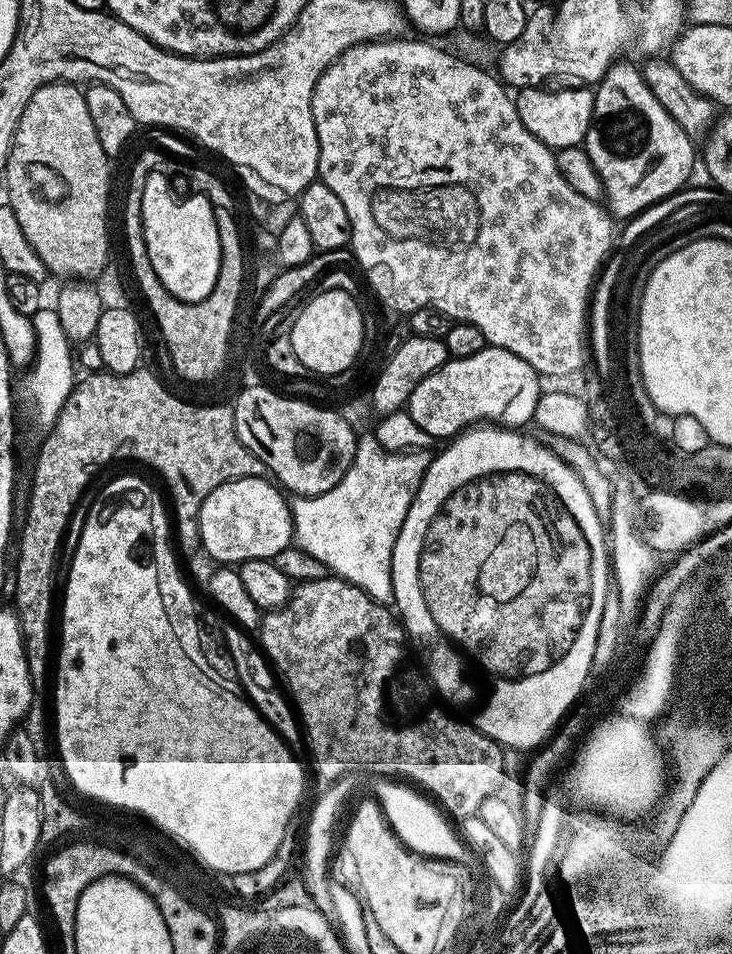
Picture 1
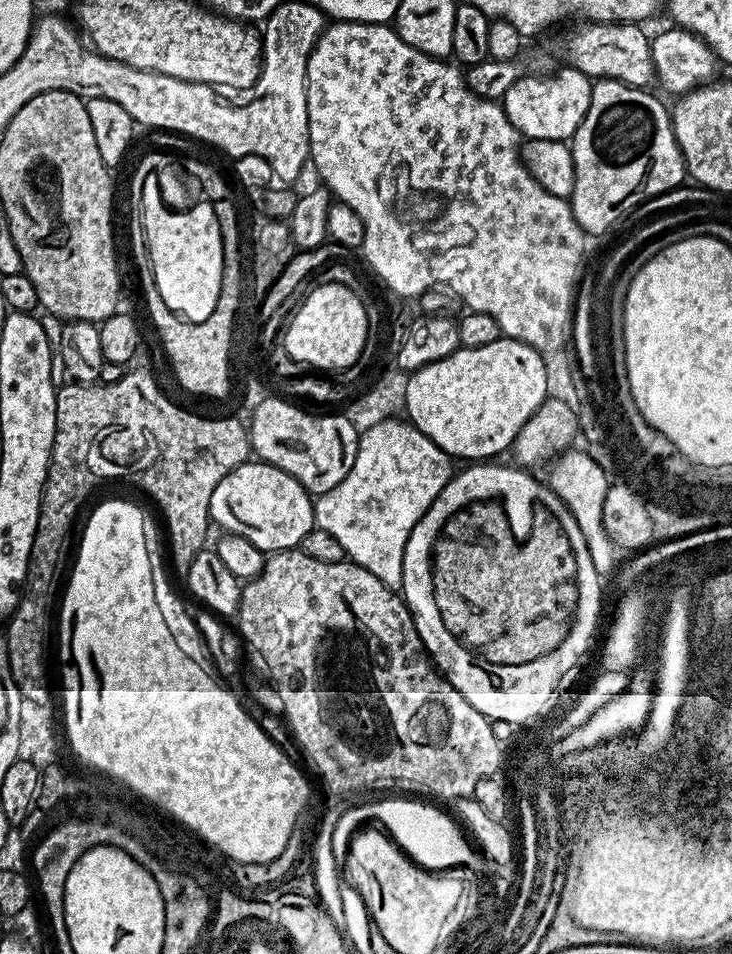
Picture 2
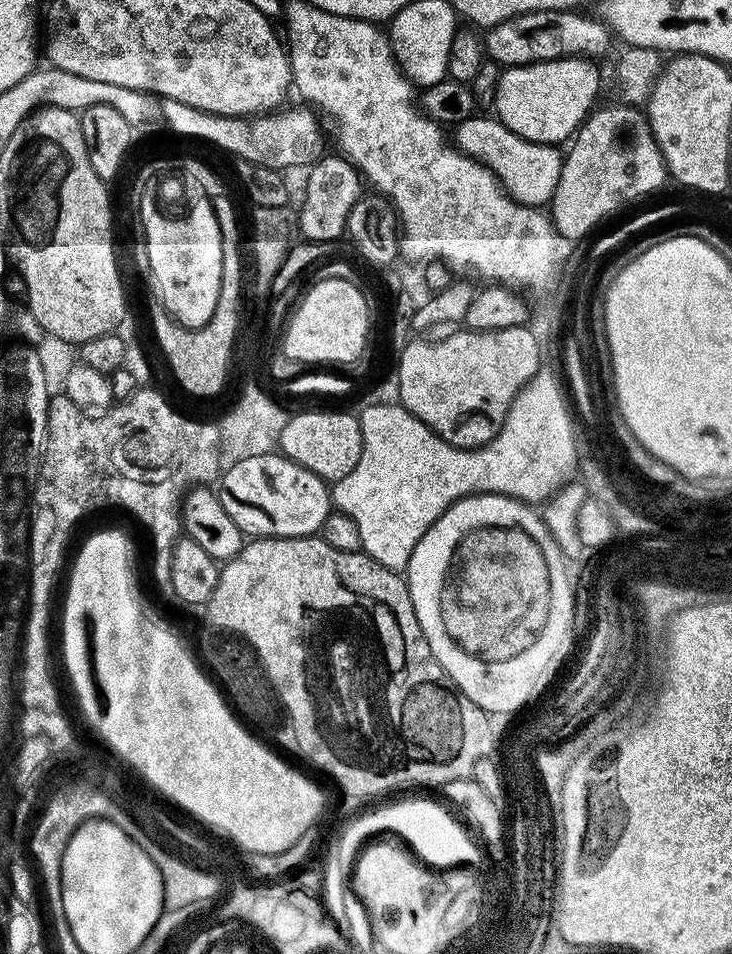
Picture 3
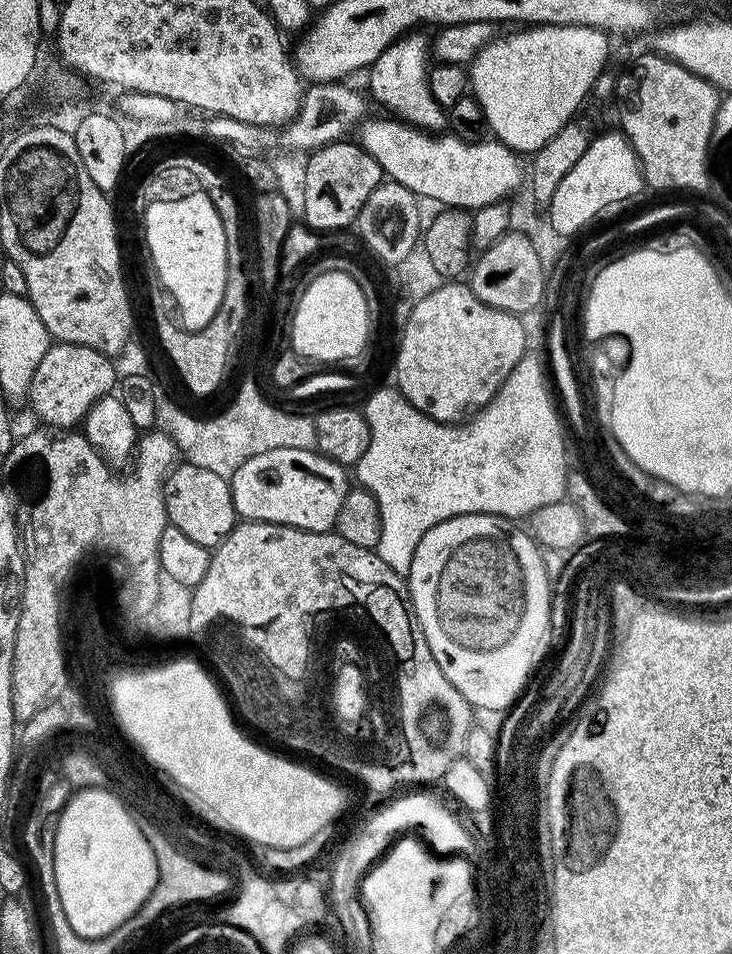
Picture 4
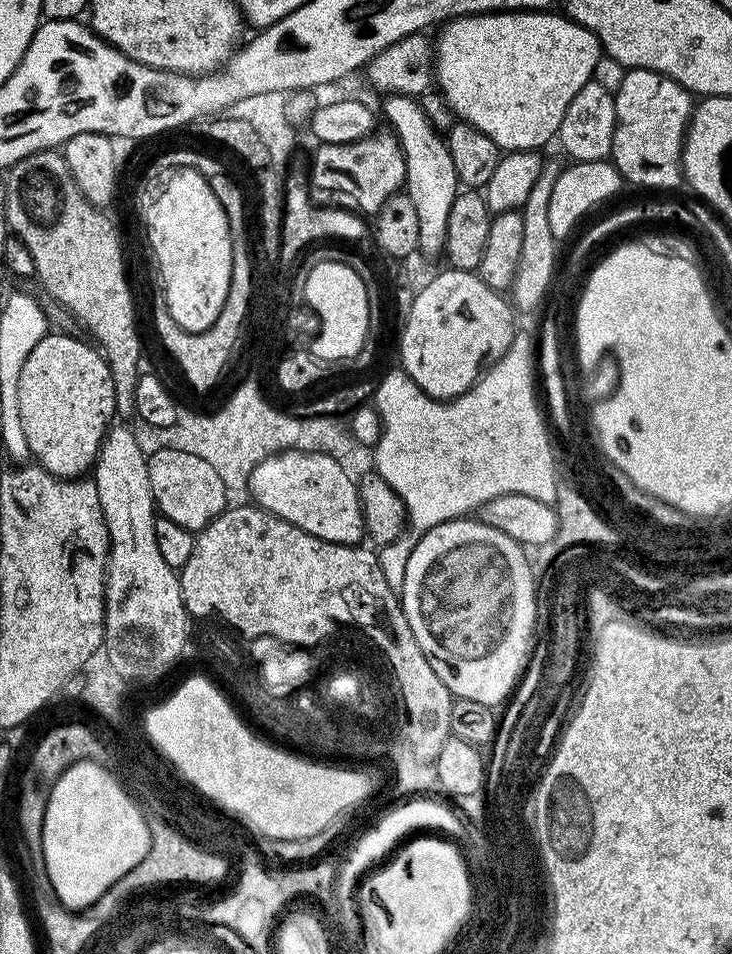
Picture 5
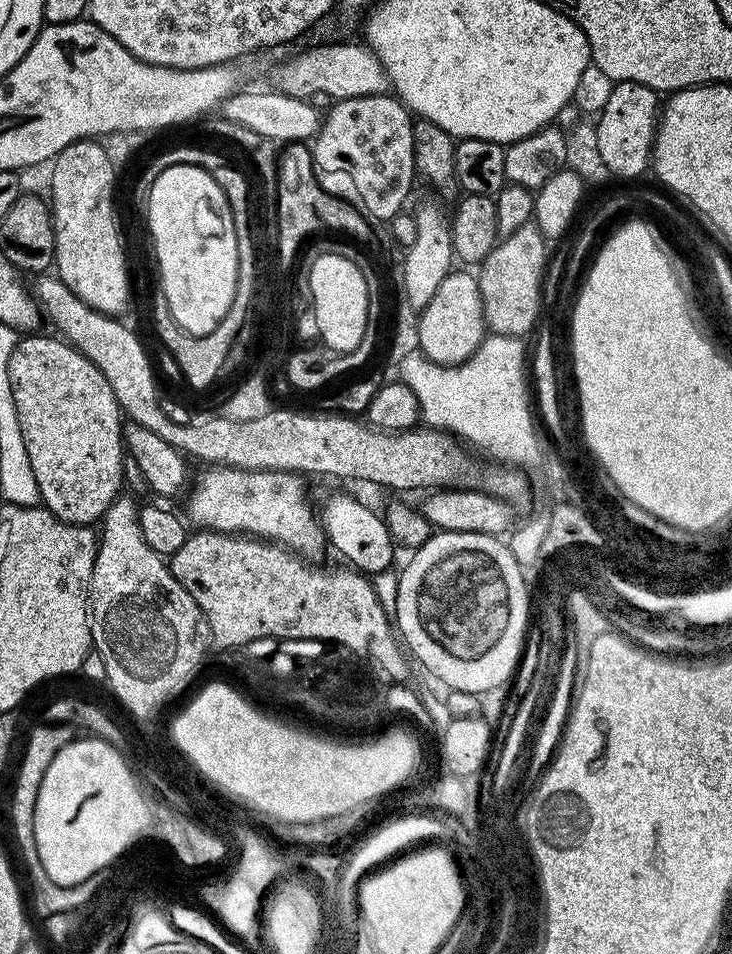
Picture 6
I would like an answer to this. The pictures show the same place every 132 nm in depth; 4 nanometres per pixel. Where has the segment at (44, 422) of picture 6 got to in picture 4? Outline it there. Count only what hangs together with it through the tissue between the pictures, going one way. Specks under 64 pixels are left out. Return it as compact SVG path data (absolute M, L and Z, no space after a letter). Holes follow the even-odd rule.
M59 342L53 343L46 350L46 355L42 358L42 362L38 362L38 370L34 370L34 378L30 382L28 387L28 395L26 397L27 403L32 403L32 408L45 420L47 427L52 430L72 430L77 427L83 421L84 416L90 410L90 406L94 406L94 402L98 402L102 399L103 396L109 395L117 387L118 384L118 375L116 372L116 365L113 363L109 357L104 356L102 353L99 353L96 349L91 349L90 346L78 345L78 344L62 344Z

